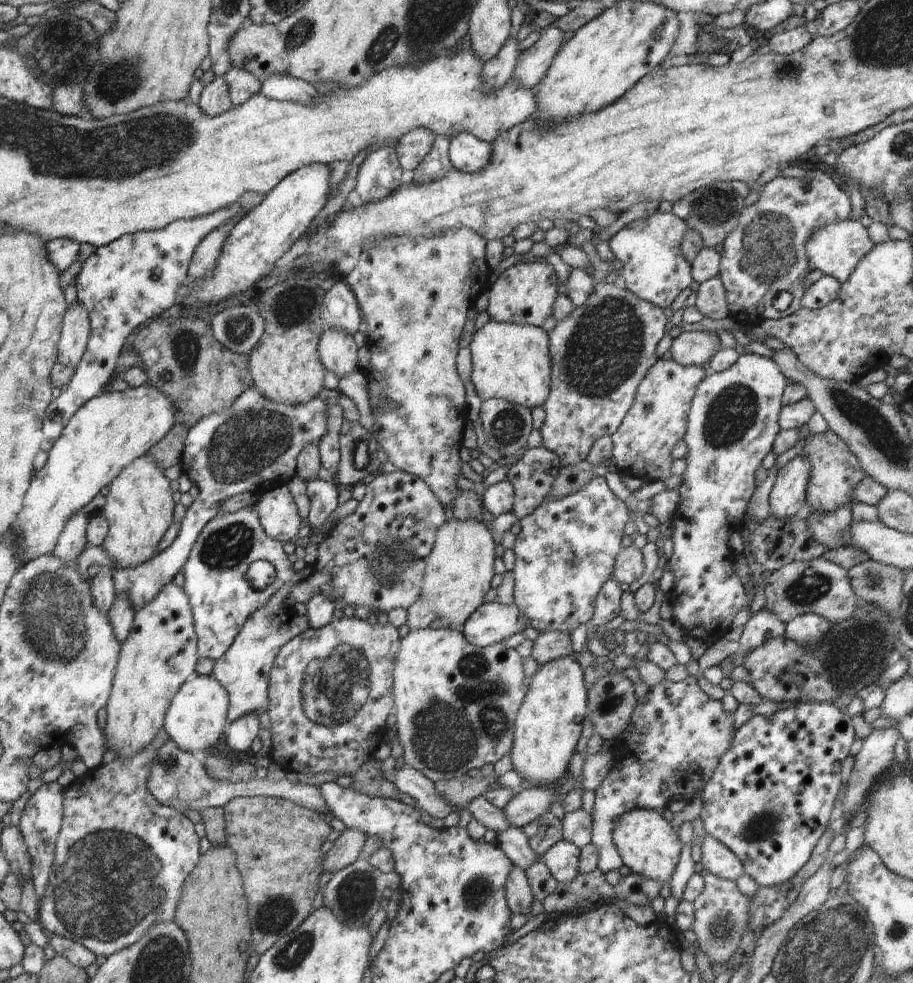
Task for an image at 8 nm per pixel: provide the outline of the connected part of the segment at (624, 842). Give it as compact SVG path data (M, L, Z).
M632 808L620 814L620 818L616 818L614 824L616 826L612 838L623 865L630 868L633 874L659 881L662 885L671 882L683 848L683 844L678 839L678 832L671 823L656 810Z

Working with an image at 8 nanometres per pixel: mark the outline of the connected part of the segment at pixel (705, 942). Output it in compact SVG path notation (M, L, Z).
M706 874L704 876L704 890L694 903L694 922L689 937L706 956L710 962L726 964L732 956L739 957L745 950L741 944L742 932L746 932L748 918L750 918L749 898L744 896L734 880L725 880L720 876Z

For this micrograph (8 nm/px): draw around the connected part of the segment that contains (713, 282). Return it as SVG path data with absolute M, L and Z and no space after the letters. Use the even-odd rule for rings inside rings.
M714 276L702 282L698 288L695 308L700 310L704 317L722 320L730 317L726 292L719 276Z

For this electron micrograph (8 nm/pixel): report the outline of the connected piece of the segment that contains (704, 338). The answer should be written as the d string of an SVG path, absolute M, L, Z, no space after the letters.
M682 332L669 351L678 365L702 367L720 350L721 340L715 332Z

